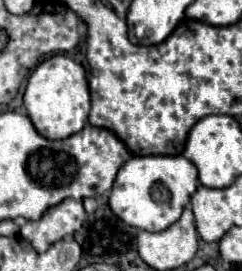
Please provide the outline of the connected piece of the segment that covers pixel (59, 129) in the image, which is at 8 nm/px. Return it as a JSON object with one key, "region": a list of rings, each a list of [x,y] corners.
{"region":[[[54,54],[52,58],[40,62],[28,78],[24,106],[34,128],[48,140],[64,140],[80,132],[90,114],[90,90],[84,66],[66,54]]]}

